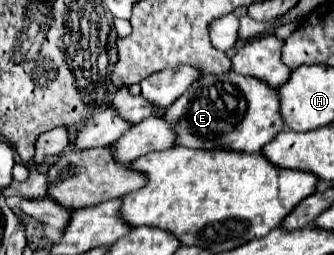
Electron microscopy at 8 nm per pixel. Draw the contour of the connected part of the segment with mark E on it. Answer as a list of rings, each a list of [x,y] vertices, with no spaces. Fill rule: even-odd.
[[[233,70],[225,74],[205,74],[167,110],[165,120],[175,124],[179,142],[187,148],[229,148],[241,152],[259,152],[279,132],[285,122],[281,116],[279,92],[267,82],[243,76]]]

